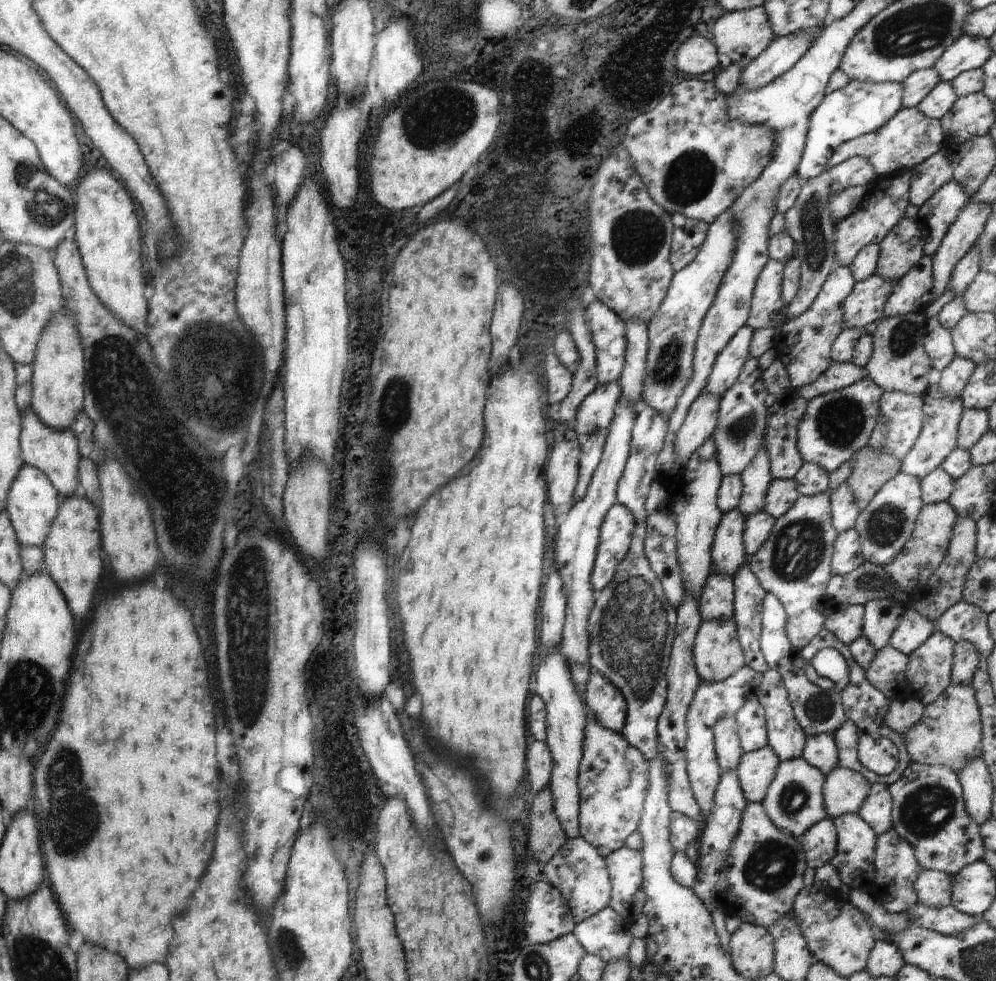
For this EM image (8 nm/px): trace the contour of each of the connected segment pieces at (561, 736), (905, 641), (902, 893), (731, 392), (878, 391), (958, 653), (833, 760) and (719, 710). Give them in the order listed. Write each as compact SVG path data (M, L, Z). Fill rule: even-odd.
M560 647L544 650L536 668L536 694L542 698L546 706L546 744L552 755L550 790L552 791L554 814L562 825L568 839L579 836L579 804L580 795L577 783L582 746L584 746L584 730L588 726L588 714L580 694L576 692L570 680L570 668L566 658L562 656Z
M907 608L890 636L890 645L904 654L912 654L935 630L935 623Z
M894 829L886 834L877 835L874 868L877 870L876 882L882 888L882 898L888 912L902 913L912 904L919 902L914 890L914 882L922 872L922 868L910 843L906 842Z
M748 355L738 376L738 380L721 396L719 402L718 422L711 439L714 440L714 458L722 470L723 476L742 474L758 449L764 444L765 428L769 410L766 404L766 388L763 383L763 372L758 366L758 359Z
M865 375L850 386L815 396L809 401L806 412L798 423L796 442L803 462L816 464L831 473L841 464L850 461L858 450L868 445L870 435L878 422L882 393L882 388Z
M955 643L950 684L952 686L970 686L978 664L980 664L980 653L974 644Z
M831 734L807 736L802 754L801 757L824 776L828 776L838 767L837 746Z
M744 665L734 676L722 682L701 682L694 698L690 703L686 715L686 726L688 726L688 742L686 743L686 770L691 784L694 800L700 806L700 812L704 820L714 808L714 793L720 782L721 768L718 764L713 737L713 728L720 718L735 716L736 712L750 699L757 698L757 691L762 682L762 673L756 672Z

